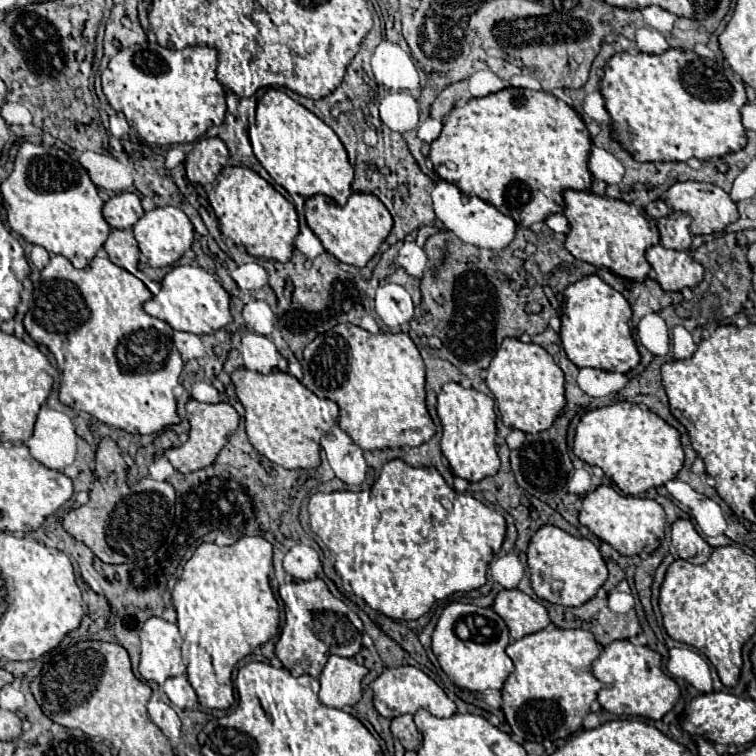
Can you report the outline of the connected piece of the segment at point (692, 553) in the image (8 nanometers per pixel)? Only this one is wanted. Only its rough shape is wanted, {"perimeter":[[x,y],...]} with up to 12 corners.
{"perimeter":[[686,519],[672,525],[672,543],[690,563],[706,563],[712,547]]}

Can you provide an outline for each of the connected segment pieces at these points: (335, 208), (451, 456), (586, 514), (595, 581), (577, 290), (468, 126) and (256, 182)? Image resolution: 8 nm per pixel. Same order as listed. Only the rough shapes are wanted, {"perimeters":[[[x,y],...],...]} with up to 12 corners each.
{"perimeters":[[[374,195],[306,199],[306,221],[338,261],[364,267],[392,229]],[[460,383],[438,393],[452,473],[480,481],[500,467],[492,397]],[[600,485],[580,523],[620,555],[664,541],[664,509]],[[554,525],[528,545],[530,585],[562,607],[608,577],[594,543]],[[598,275],[564,291],[560,339],[580,369],[640,361],[628,301]],[[546,91],[446,115],[440,179],[522,227],[588,191],[590,133]],[[224,167],[207,199],[222,235],[290,261],[296,209],[256,171]]]}

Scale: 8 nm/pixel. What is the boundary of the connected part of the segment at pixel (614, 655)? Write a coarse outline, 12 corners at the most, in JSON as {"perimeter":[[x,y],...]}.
{"perimeter":[[626,639],[592,663],[598,703],[660,719],[680,697],[660,653]]}

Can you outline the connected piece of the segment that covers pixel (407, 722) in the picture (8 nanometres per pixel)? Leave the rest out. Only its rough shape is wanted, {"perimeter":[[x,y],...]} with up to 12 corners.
{"perimeter":[[412,715],[392,719],[390,731],[406,751],[416,751],[422,735]]}

